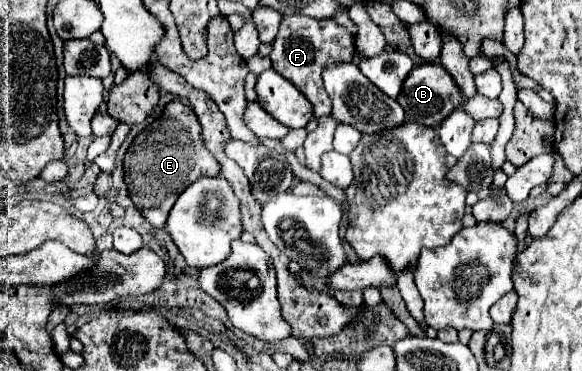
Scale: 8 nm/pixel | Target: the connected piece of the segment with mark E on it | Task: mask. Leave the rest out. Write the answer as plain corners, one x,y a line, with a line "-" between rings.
173,99
165,105
161,115
133,139
123,157
123,173
129,197
153,227
165,227
167,215
177,197
193,181
199,177
217,177
219,171
221,165
203,143
197,115
179,99

